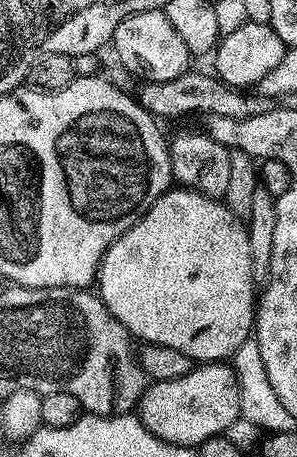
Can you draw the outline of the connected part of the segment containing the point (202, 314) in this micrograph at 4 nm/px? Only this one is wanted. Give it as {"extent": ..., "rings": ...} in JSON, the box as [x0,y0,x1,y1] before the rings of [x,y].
{"extent":[97,187,256,363],"rings":[[[171,187],[165,193],[161,193],[156,199],[156,203],[150,205],[147,213],[128,231],[124,231],[124,235],[120,235],[108,246],[106,254],[98,264],[97,285],[97,296],[101,297],[110,314],[127,329],[131,338],[138,340],[139,337],[139,342],[147,345],[163,345],[164,347],[173,347],[175,351],[184,351],[184,355],[191,357],[195,363],[222,363],[233,358],[236,350],[244,342],[251,340],[254,332],[256,316],[254,288],[256,288],[256,282],[252,271],[252,251],[248,251],[248,231],[243,218],[236,216],[219,198],[205,197],[203,193],[198,193],[194,189]]]}

